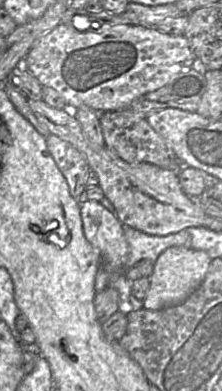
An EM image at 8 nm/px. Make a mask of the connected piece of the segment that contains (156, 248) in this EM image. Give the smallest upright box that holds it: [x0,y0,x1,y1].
[123,224,191,272]

